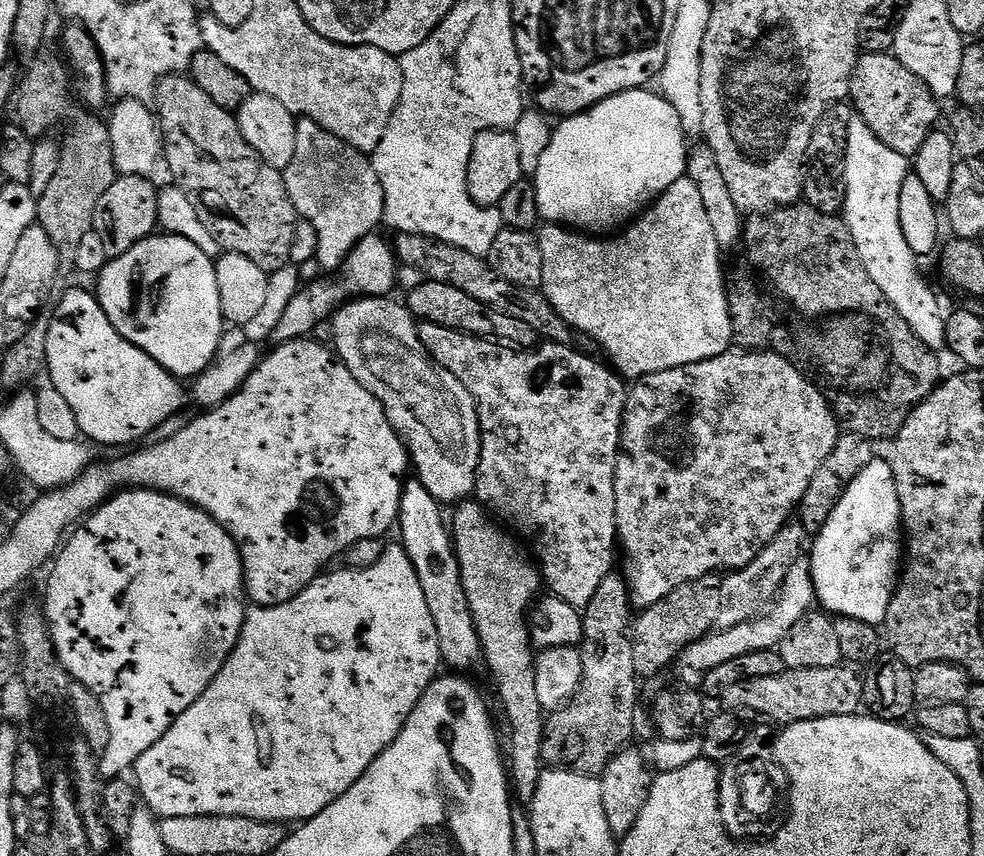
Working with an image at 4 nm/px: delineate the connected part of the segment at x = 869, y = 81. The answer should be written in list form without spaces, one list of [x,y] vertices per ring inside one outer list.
[[[864,52],[857,60],[852,75],[850,104],[856,107],[855,115],[864,120],[866,126],[870,126],[870,130],[874,130],[874,134],[886,142],[886,146],[890,146],[890,150],[909,158],[914,158],[918,150],[922,150],[922,142],[926,142],[928,135],[937,127],[936,119],[940,116],[941,108],[931,90],[921,80],[914,78],[914,74],[910,74],[910,70],[906,70],[895,55],[887,52]]]

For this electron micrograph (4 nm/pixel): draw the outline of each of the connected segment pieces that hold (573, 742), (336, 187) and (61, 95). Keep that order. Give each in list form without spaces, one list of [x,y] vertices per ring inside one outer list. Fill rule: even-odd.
[[[619,574],[607,576],[602,586],[598,586],[594,598],[590,598],[583,608],[582,615],[584,636],[578,645],[582,658],[582,682],[571,702],[545,719],[541,758],[545,765],[554,768],[585,768],[600,774],[631,741],[628,739],[636,724],[638,677],[634,670],[633,637],[630,635],[634,612],[630,607],[625,577],[623,580]]]
[[[297,119],[294,158],[290,158],[290,166],[283,169],[283,174],[297,217],[308,220],[317,232],[316,264],[339,269],[360,240],[381,227],[384,195],[371,159],[342,142],[342,138],[330,134],[330,130],[322,130],[313,120]]]
[[[41,50],[29,59],[26,64],[28,69],[24,76],[22,72],[19,77],[14,89],[15,123],[27,136],[33,138],[47,137],[55,128],[68,124],[64,128],[64,140],[60,144],[58,170],[55,171],[46,194],[38,197],[36,215],[39,227],[50,234],[50,242],[54,242],[61,257],[72,258],[81,245],[81,239],[92,230],[98,198],[106,194],[108,187],[116,181],[118,173],[107,123],[103,119],[100,121],[96,114],[84,116],[85,109],[74,103],[70,72],[65,61],[57,53],[56,57],[48,51]]]

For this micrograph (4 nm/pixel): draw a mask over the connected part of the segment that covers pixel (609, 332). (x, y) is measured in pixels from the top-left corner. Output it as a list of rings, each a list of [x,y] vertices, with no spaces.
[[[687,178],[674,182],[674,186],[670,186],[657,200],[653,200],[647,211],[637,216],[621,232],[624,232],[621,236],[612,234],[607,238],[597,238],[592,234],[566,228],[563,224],[545,223],[539,229],[536,241],[538,250],[542,252],[542,278],[544,279],[542,291],[550,306],[554,306],[554,310],[558,310],[560,317],[571,326],[573,333],[580,335],[581,332],[582,335],[589,336],[608,355],[607,363],[628,382],[635,382],[642,376],[649,376],[662,370],[702,362],[706,358],[714,358],[718,354],[729,351],[734,344],[732,311],[728,308],[729,289],[724,288],[724,272],[720,269],[722,253],[714,238],[714,230],[710,230],[710,218],[706,218],[706,206],[702,206],[702,194],[698,194],[694,182]]]

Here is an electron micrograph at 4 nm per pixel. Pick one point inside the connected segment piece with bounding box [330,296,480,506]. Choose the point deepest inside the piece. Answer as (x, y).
(437, 419)

